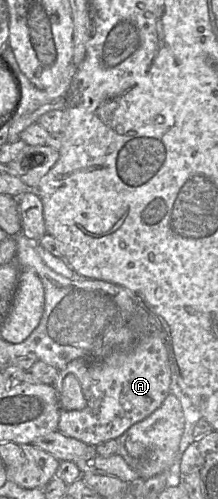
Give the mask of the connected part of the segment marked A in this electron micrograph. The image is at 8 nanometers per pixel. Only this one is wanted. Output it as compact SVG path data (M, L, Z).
M152 331L146 337L141 337L129 351L75 359L59 370L52 386L61 407L58 431L94 447L111 439L117 440L131 426L158 409L171 393L171 369L164 333Z

